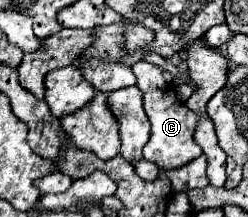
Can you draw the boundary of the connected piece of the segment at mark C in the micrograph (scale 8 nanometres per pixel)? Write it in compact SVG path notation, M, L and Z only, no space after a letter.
M139 61L133 65L133 71L137 75L137 87L143 91L145 113L151 121L151 137L149 137L147 145L143 147L143 157L165 171L183 167L185 163L191 163L193 159L197 159L201 155L201 147L193 139L193 133L195 133L197 121L199 121L197 115L183 101L177 99L175 85L165 81L163 69L159 69L147 61Z

